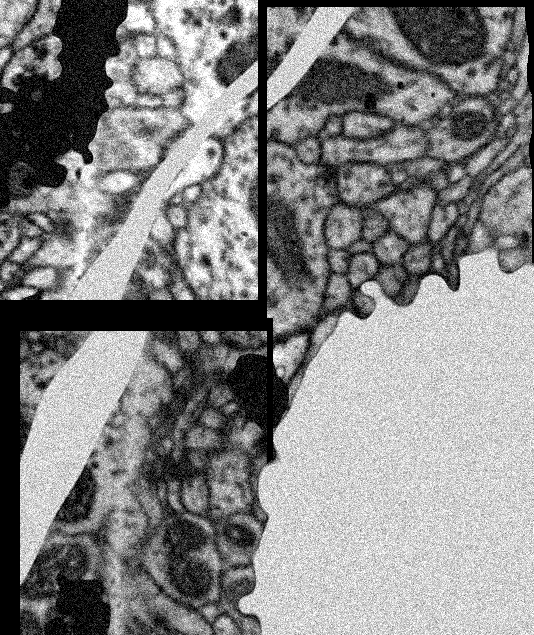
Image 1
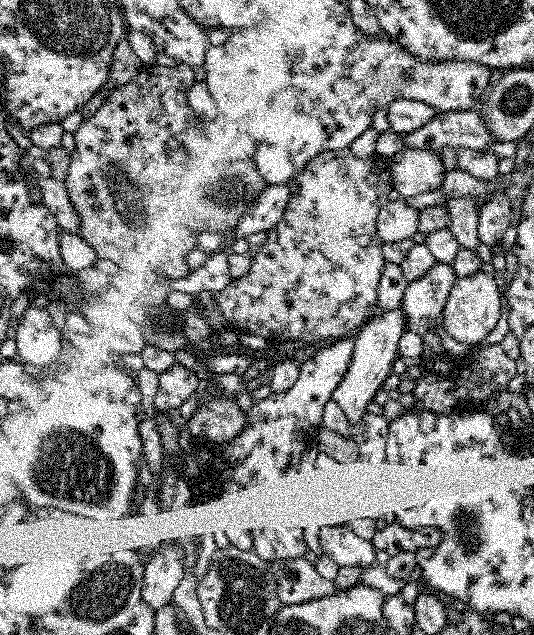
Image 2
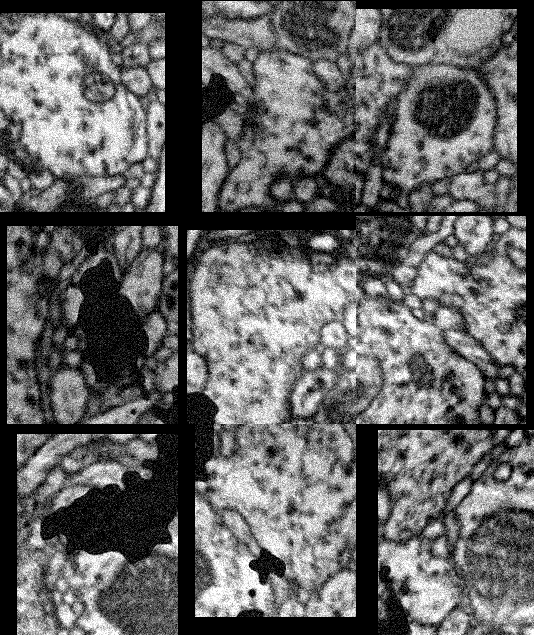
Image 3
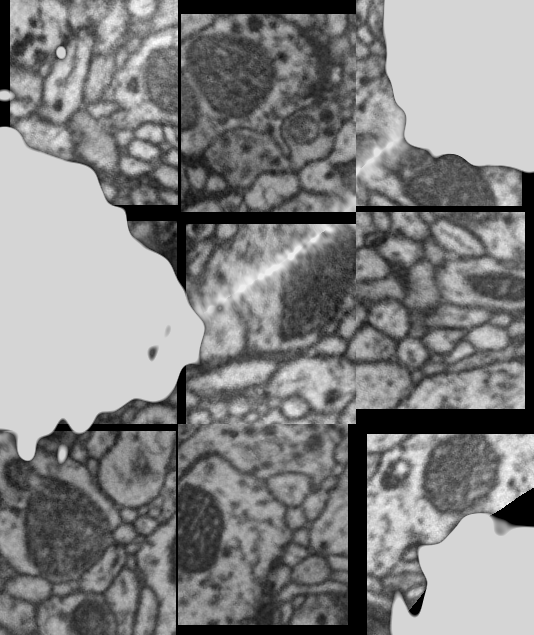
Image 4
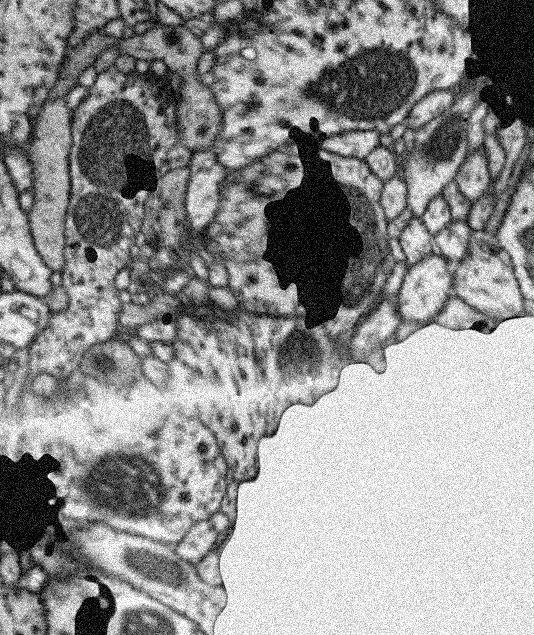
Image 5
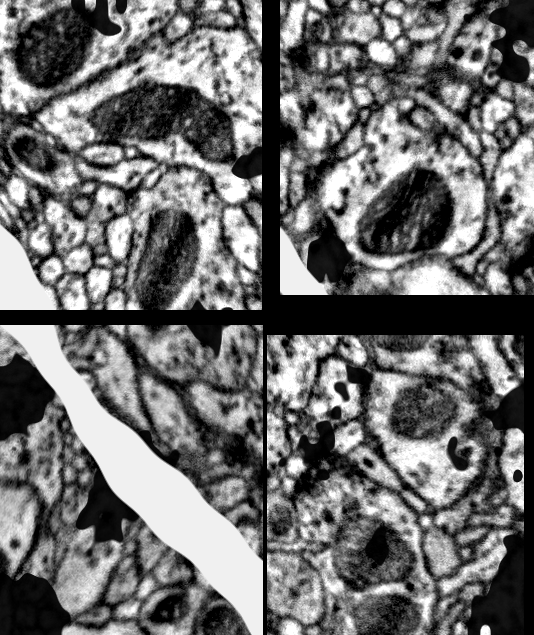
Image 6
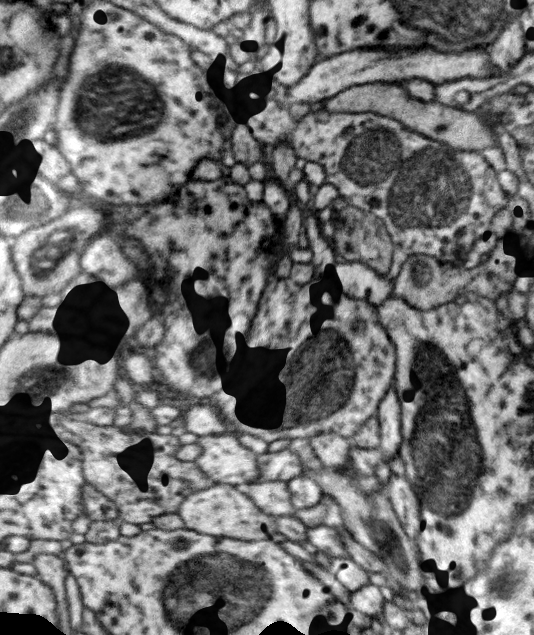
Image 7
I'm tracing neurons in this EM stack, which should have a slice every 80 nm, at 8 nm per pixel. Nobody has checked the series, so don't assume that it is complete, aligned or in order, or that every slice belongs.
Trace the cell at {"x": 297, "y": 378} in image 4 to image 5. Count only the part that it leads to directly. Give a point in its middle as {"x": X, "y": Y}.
{"x": 425, "y": 288}

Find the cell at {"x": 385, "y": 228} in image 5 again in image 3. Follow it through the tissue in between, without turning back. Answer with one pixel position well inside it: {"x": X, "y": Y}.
{"x": 250, "y": 306}

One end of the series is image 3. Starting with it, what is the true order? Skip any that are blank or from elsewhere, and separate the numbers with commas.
3, 2, 1, 6, 4, 7, 5

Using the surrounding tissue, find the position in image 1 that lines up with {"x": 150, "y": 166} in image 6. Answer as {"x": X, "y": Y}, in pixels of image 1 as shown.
{"x": 312, "y": 142}

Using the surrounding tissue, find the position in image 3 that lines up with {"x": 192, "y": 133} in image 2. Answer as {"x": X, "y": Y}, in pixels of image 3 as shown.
{"x": 397, "y": 470}

